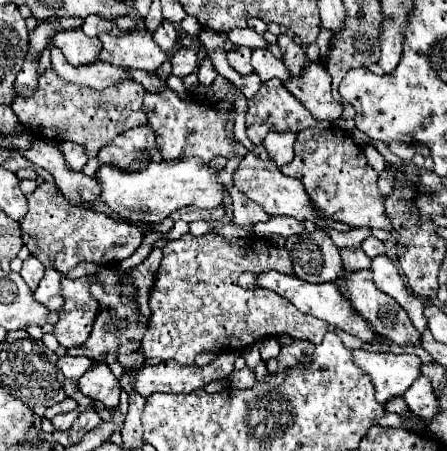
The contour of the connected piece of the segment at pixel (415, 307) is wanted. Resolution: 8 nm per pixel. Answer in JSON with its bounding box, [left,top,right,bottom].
[371,256,427,334]

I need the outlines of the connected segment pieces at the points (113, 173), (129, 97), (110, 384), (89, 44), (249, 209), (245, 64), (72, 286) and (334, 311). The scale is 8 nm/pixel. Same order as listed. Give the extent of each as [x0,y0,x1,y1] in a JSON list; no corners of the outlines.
[[95,158,227,224],[11,68,147,158],[79,362,119,410],[51,30,99,66],[231,188,271,226],[227,46,251,76],[55,276,99,348],[255,272,377,342]]

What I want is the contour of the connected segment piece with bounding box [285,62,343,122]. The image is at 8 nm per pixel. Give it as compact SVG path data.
M311 62L303 78L289 78L285 88L313 114L315 120L337 120L343 114L343 104L331 96L331 76L325 66Z

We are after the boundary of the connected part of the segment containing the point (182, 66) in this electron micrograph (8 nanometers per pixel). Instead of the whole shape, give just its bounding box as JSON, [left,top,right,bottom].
[171,48,195,78]

